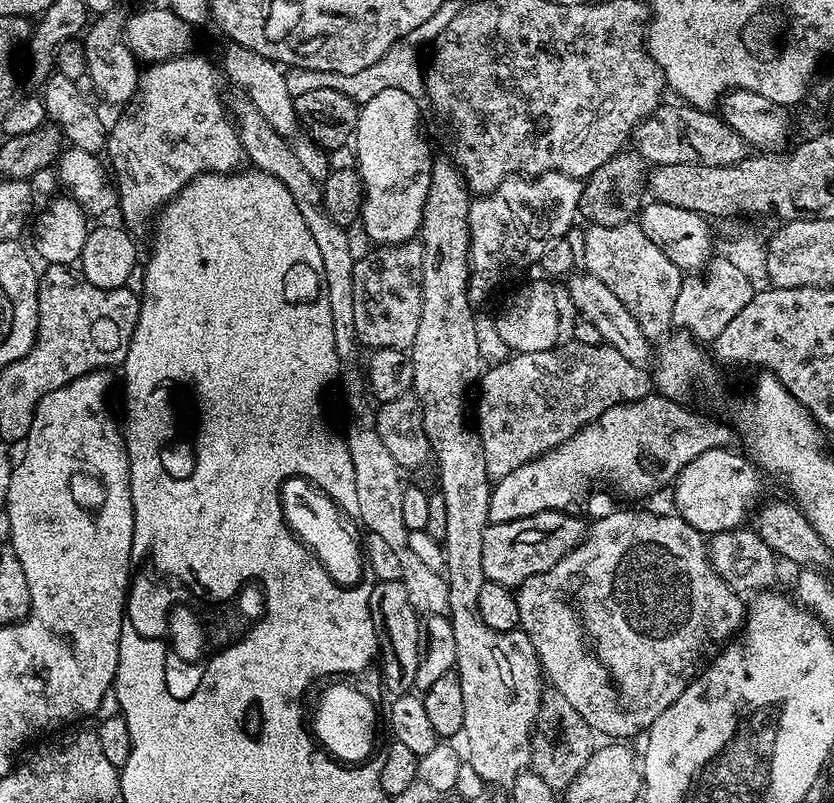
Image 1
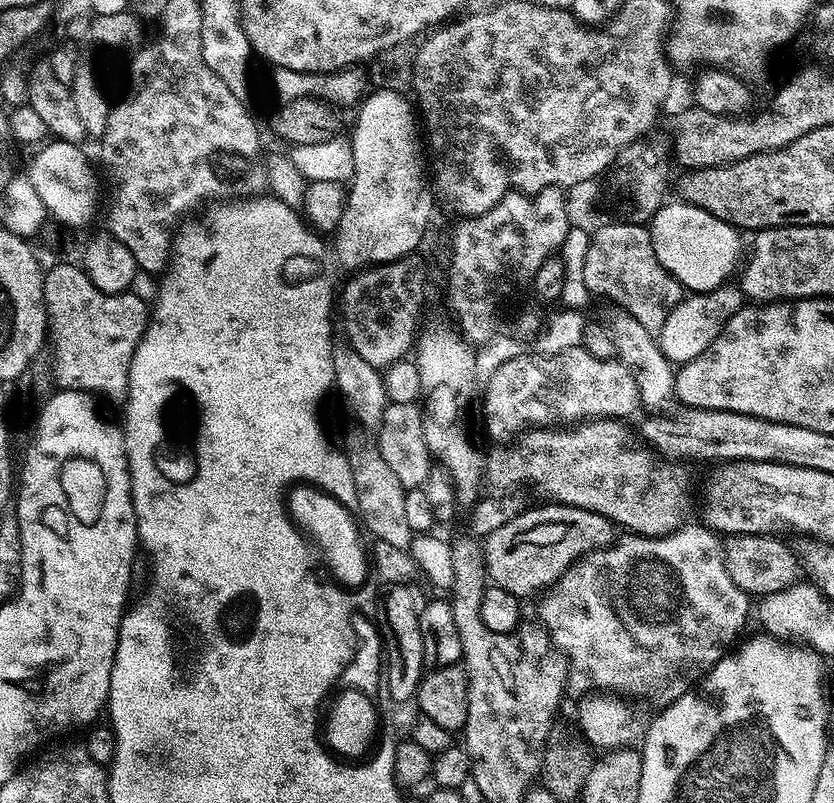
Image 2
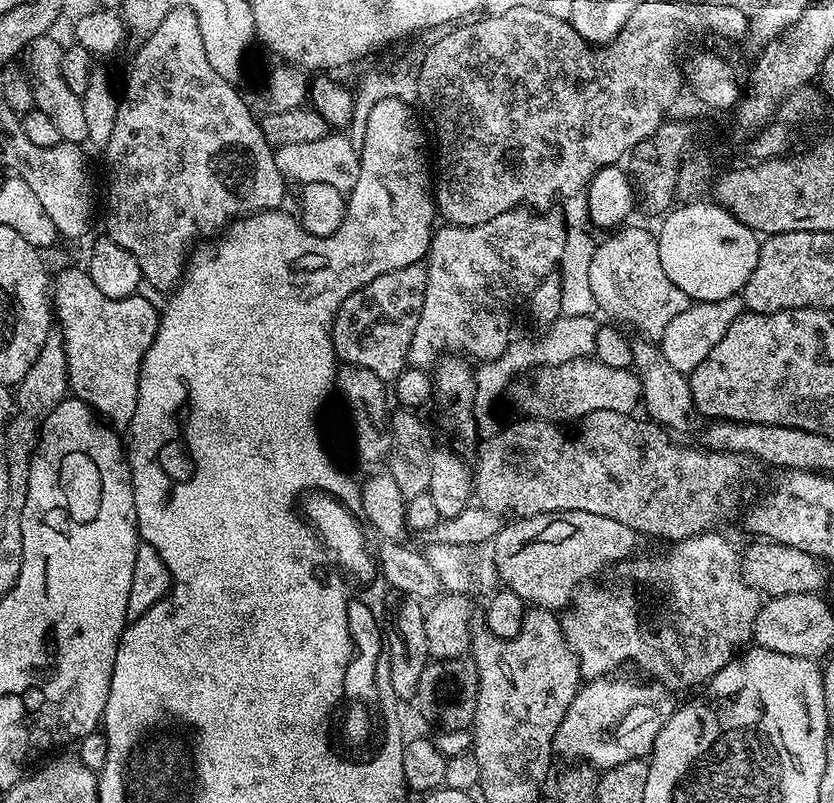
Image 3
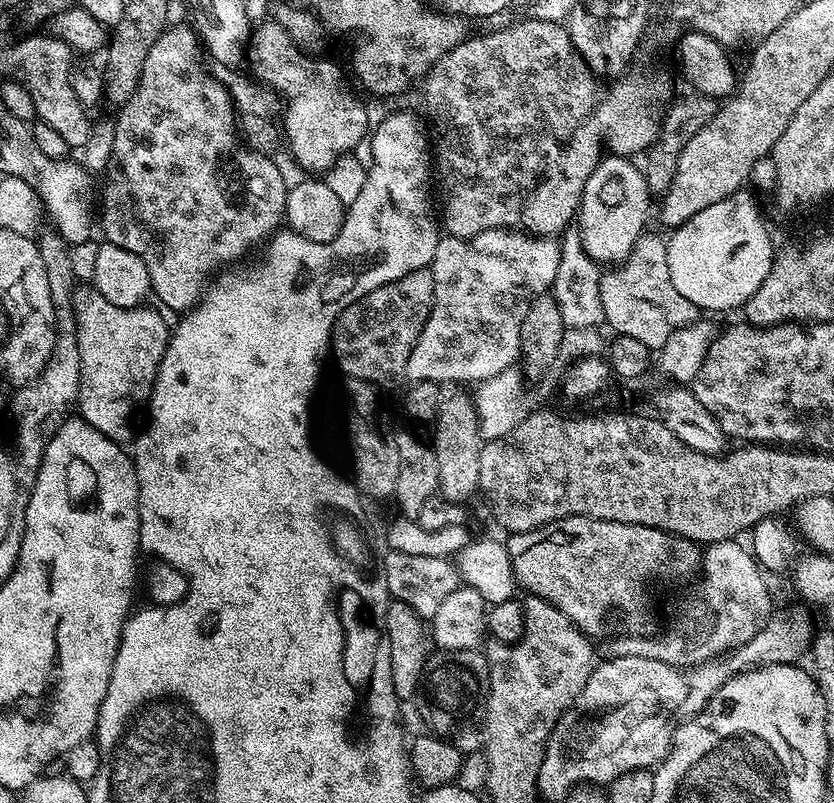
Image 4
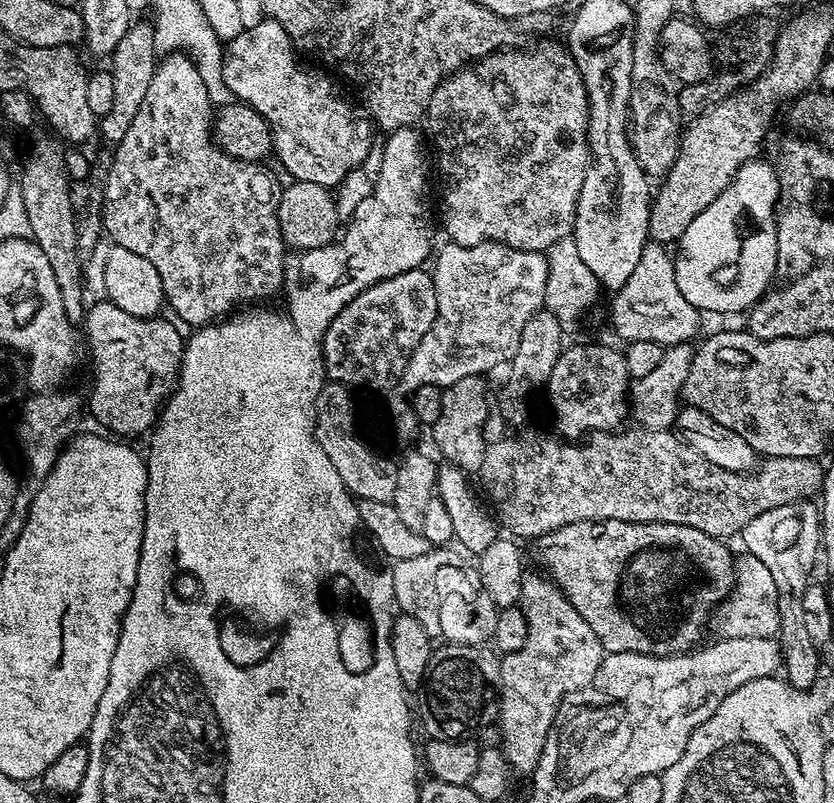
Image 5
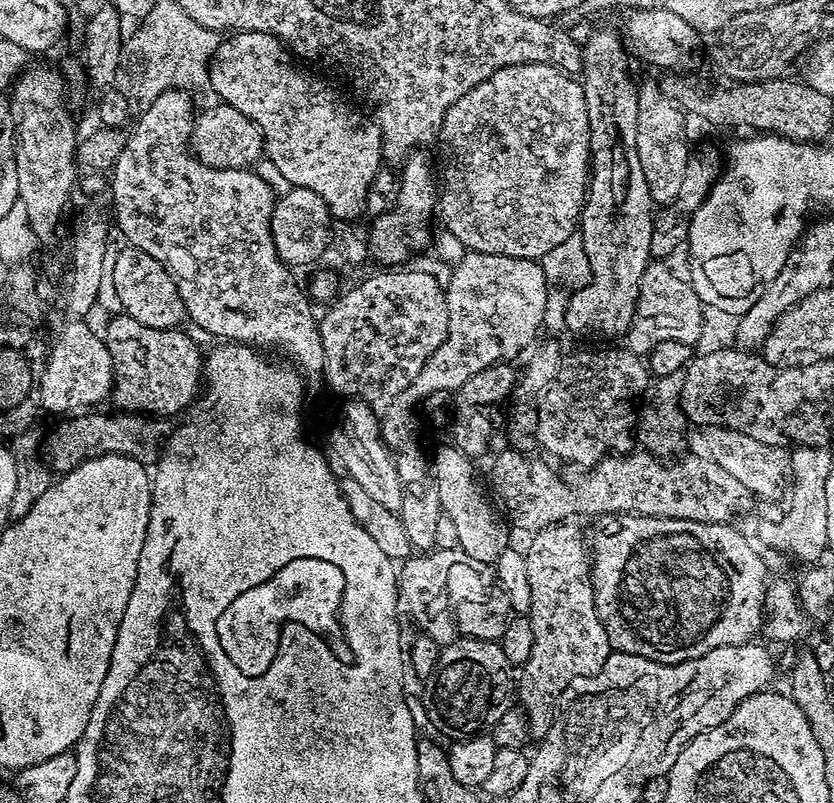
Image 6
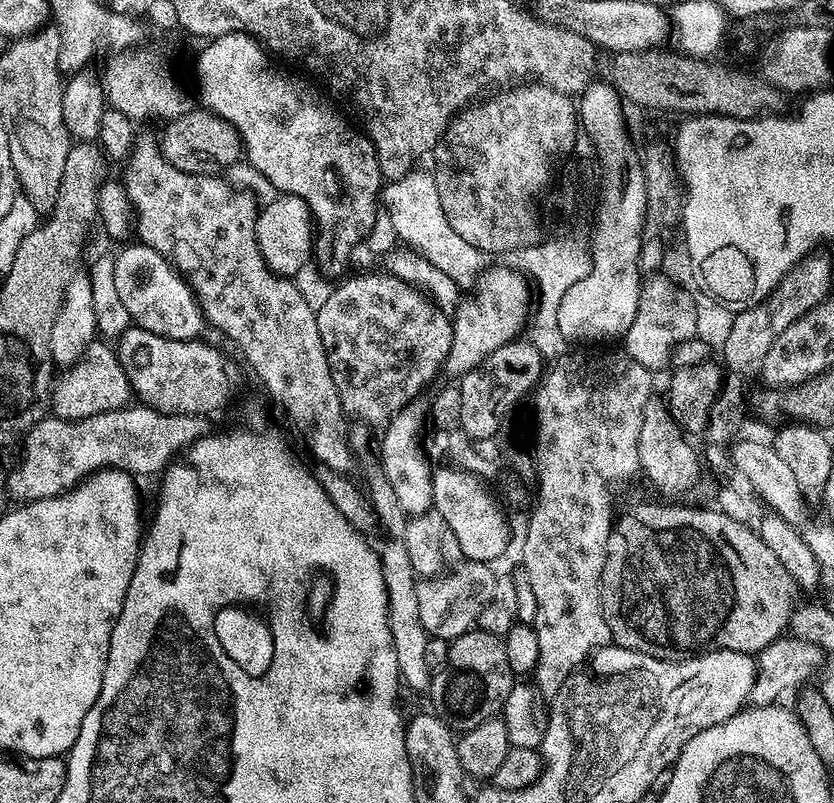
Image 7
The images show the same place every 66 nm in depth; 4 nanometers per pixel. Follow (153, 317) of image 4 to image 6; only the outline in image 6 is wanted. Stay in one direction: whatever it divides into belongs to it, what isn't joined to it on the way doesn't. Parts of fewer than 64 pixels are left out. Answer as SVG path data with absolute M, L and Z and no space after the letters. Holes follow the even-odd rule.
M123 314L109 320L102 339L112 359L111 403L116 403L121 413L151 414L156 418L179 417L191 408L202 388L199 346L180 328L142 326L142 322Z

